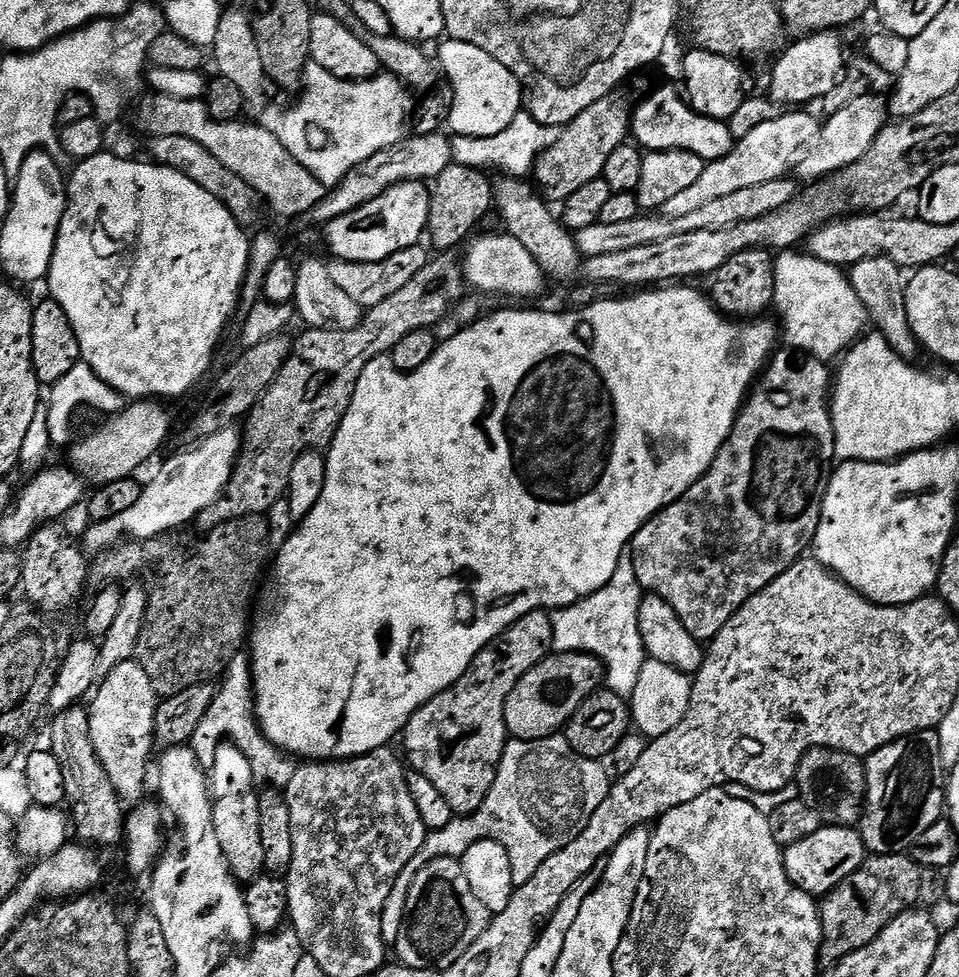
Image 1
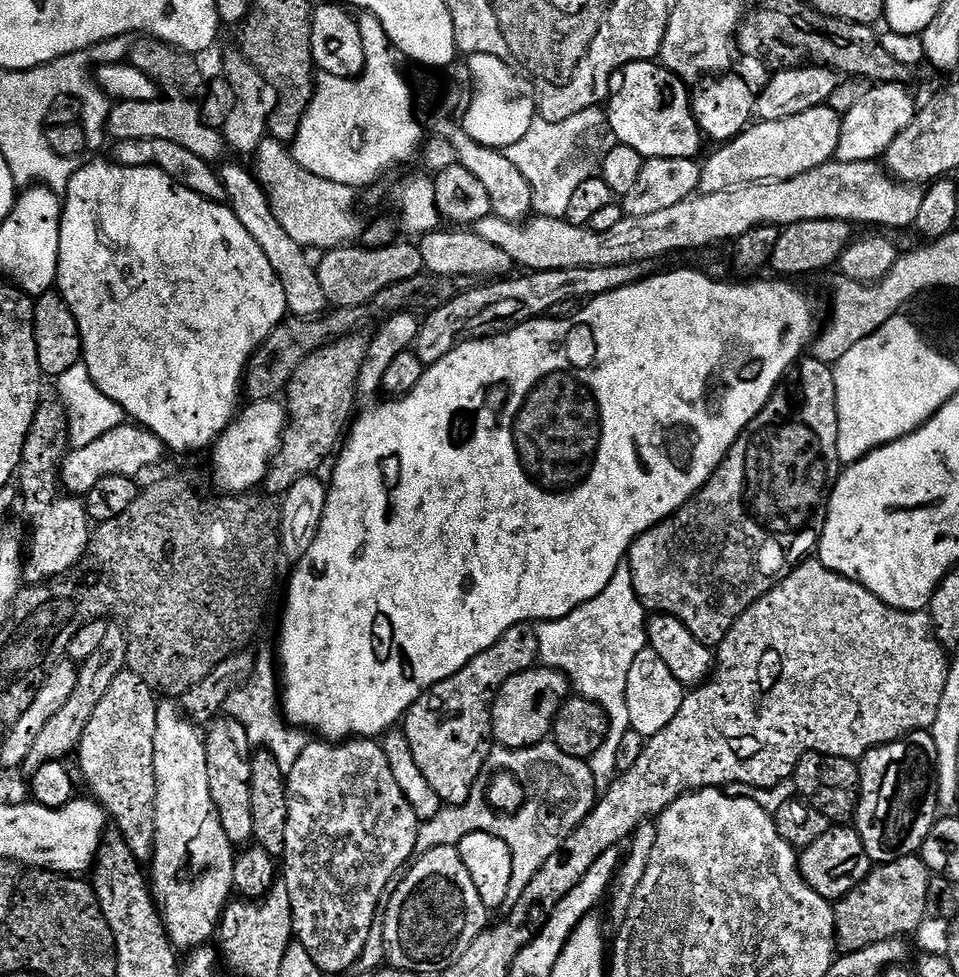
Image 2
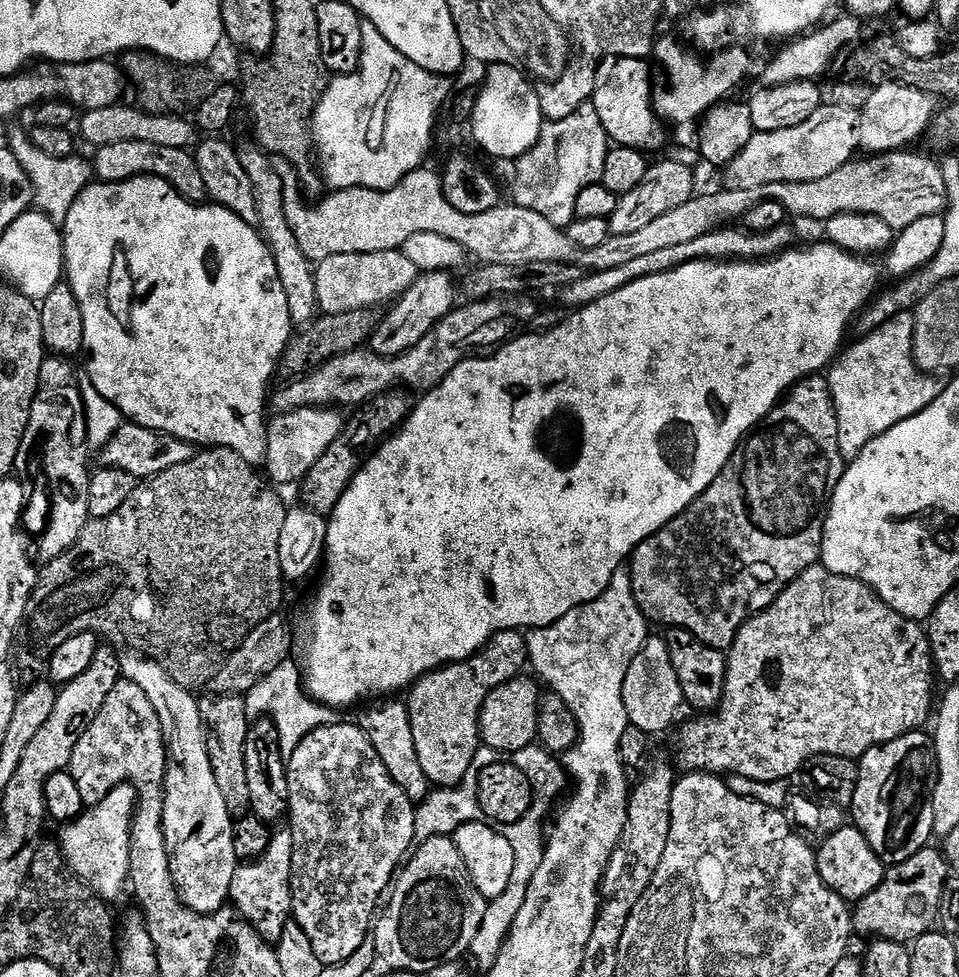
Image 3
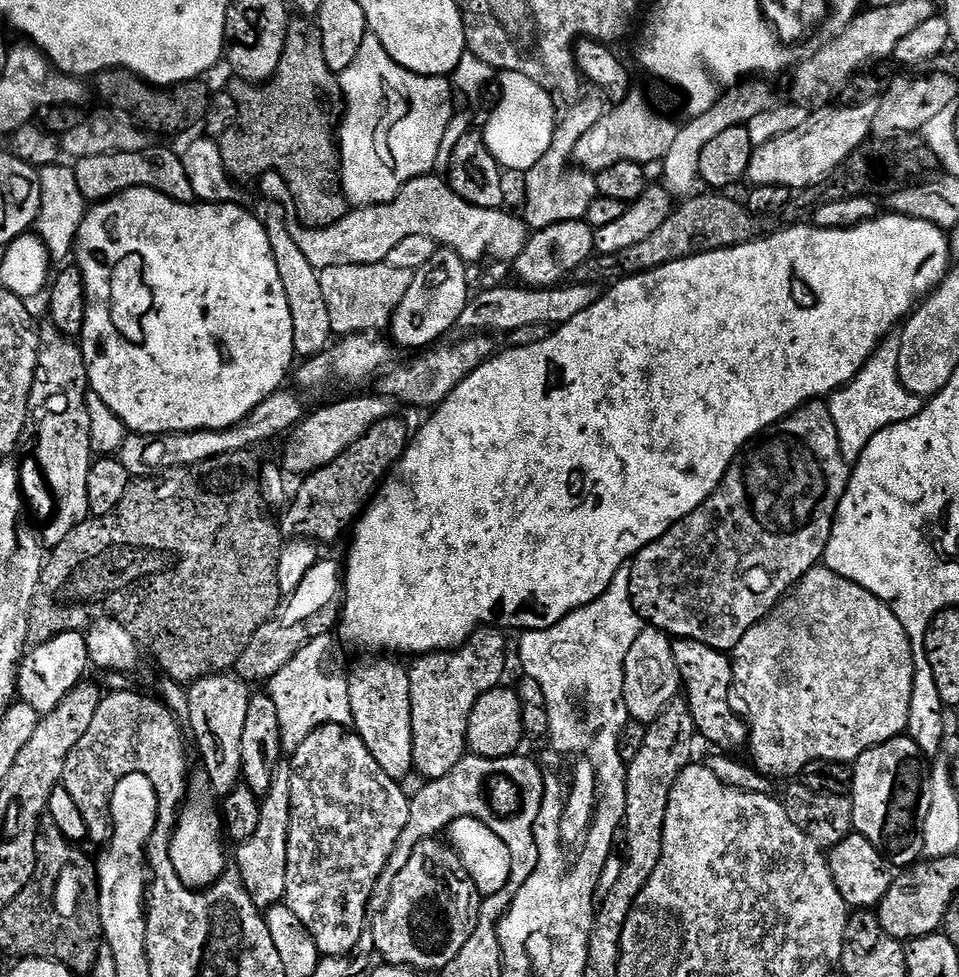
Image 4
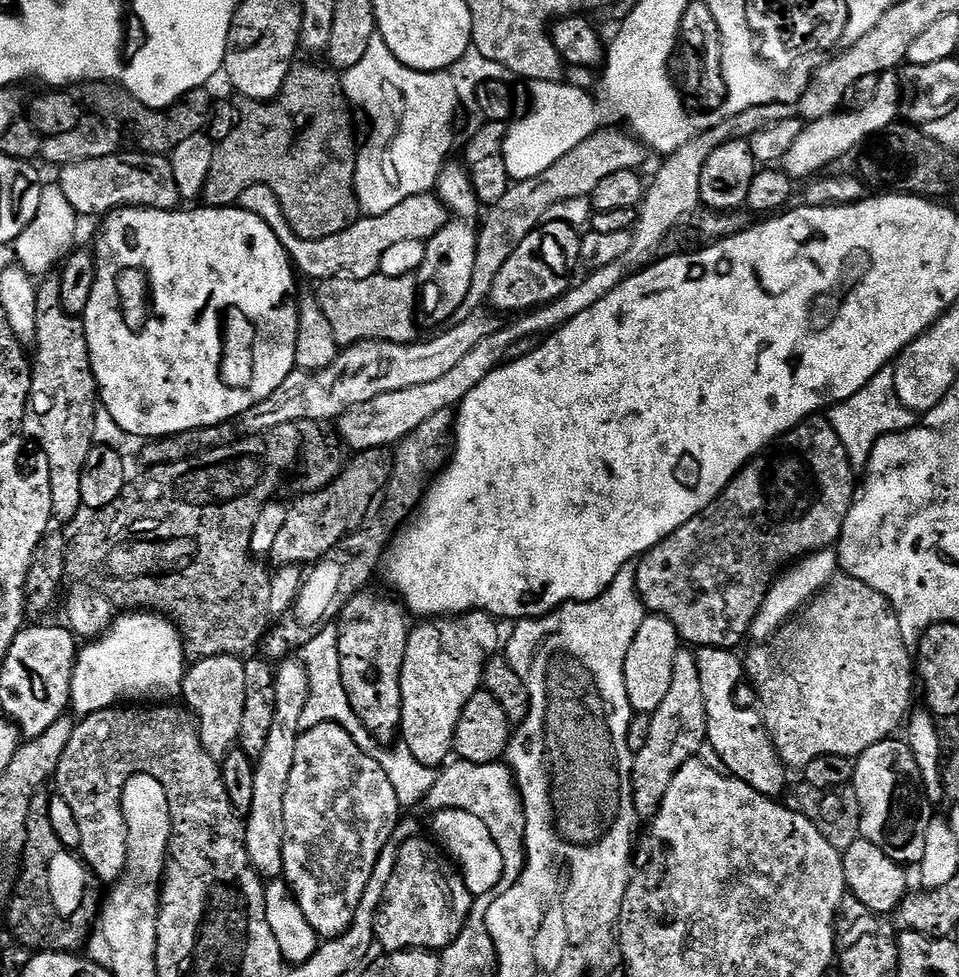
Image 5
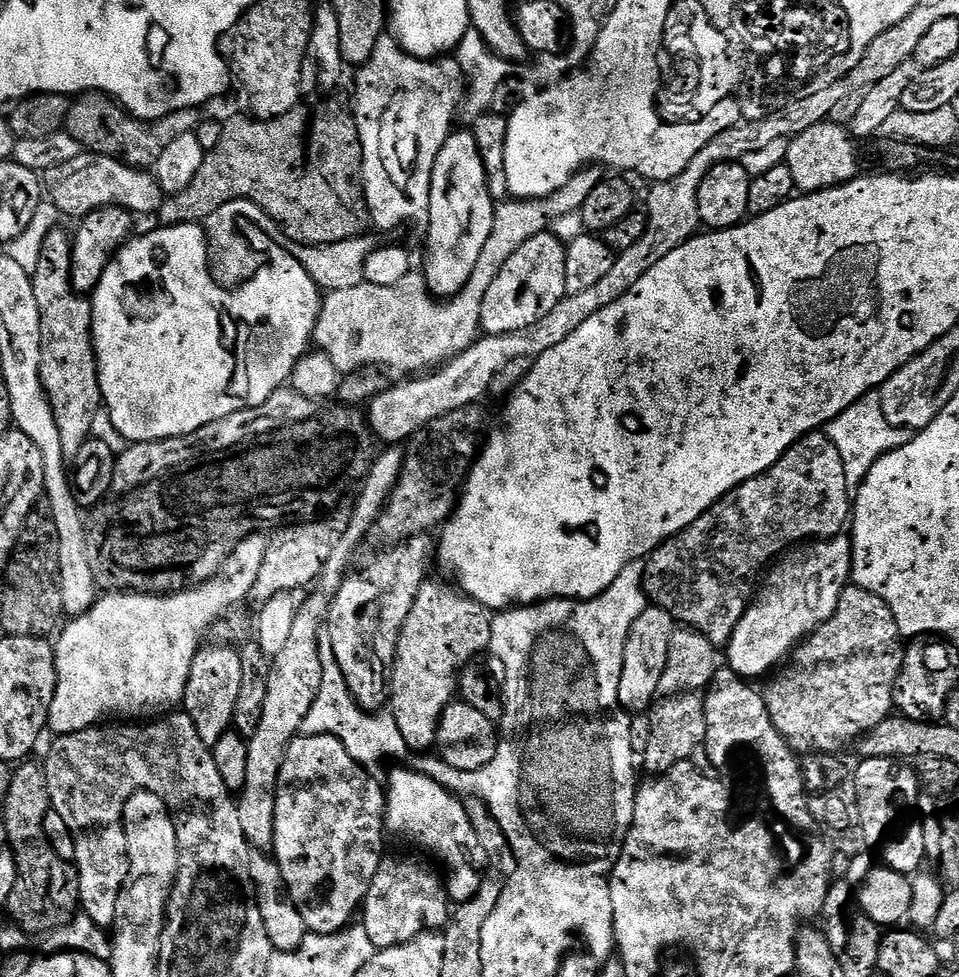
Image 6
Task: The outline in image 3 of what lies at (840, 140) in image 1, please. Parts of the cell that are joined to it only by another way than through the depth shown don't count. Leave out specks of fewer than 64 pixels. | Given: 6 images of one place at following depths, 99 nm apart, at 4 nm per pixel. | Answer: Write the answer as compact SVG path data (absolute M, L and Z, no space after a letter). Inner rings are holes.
M883 84L871 89L868 101L858 112L860 148L868 154L899 152L907 149L924 131L932 120L933 97L922 90L914 90L905 84Z

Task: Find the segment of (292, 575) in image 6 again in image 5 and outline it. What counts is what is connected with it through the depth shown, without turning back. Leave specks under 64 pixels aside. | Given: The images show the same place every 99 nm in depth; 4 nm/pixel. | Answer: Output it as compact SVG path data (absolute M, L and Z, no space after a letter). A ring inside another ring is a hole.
M371 448L355 453L330 486L293 499L286 522L282 522L282 530L278 530L278 538L270 553L273 565L312 566L328 558L344 538L364 524L369 515L368 507L373 503L372 508L378 500L376 495L387 489L388 480L392 477L392 457L393 453L388 448Z

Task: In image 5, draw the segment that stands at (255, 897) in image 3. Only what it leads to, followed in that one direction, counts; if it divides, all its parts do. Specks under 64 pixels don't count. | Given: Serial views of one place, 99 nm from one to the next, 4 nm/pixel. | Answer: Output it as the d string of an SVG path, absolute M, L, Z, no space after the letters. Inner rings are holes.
M288 658L275 669L276 693L272 699L274 706L274 726L270 726L270 738L266 738L266 750L262 750L254 760L254 806L250 806L246 823L244 824L245 848L249 854L251 867L265 881L279 880L284 875L284 819L282 818L282 806L286 798L286 782L290 782L290 769L294 766L294 750L296 749L296 737L300 735L299 718L306 707L308 698L308 676L304 665L296 658Z

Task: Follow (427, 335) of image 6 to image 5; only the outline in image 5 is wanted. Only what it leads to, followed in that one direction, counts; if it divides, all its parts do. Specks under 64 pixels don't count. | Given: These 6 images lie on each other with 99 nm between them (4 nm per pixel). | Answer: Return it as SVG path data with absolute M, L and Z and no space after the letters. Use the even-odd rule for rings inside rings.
M601 129L595 132L570 150L569 154L563 155L549 170L534 178L515 181L506 194L502 194L502 198L498 198L498 202L485 211L488 213L484 216L484 225L481 223L478 228L479 248L470 285L471 295L483 297L487 293L496 276L496 269L504 265L504 260L510 258L510 254L514 254L522 238L536 229L548 208L563 201L589 197L599 182L618 170L637 171L642 168L648 155L644 146L633 137L626 134L620 136L616 132L619 131ZM381 274L362 278L361 280L325 280L319 285L318 299L326 318L332 323L332 329L338 334L352 332L357 328L361 340L389 340L394 344L411 344L417 339L416 328L418 321L416 309L418 307L418 293L415 275L402 277L386 277Z

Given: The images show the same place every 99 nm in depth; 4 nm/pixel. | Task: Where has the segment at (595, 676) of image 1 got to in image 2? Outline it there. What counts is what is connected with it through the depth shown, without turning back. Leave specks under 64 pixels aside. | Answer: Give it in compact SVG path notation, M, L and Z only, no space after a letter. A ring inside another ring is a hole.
M533 666L522 674L514 674L496 692L492 703L492 739L501 748L529 748L535 744L545 743L551 737L552 724L560 705L570 696L570 681L562 672L555 672L552 668Z

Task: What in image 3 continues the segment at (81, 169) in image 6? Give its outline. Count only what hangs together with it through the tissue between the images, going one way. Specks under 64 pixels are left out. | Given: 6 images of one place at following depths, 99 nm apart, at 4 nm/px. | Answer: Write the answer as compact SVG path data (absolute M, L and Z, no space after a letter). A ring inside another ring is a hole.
M110 142L110 146L95 149L94 155L94 176L97 181L113 184L139 176L153 176L162 178L178 195L194 204L208 200L208 191L202 182L202 174L198 171L196 157L189 149L154 146L154 142Z

